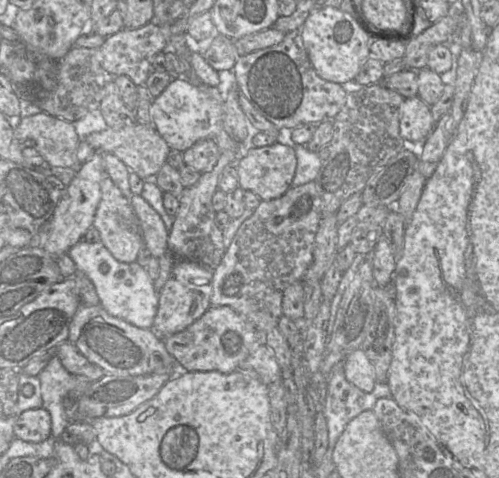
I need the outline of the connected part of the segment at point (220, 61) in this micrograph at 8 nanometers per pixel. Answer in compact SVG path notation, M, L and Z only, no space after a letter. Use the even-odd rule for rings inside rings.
M221 33L199 42L187 34L187 47L191 53L199 53L216 71L232 71L239 57L234 40Z

